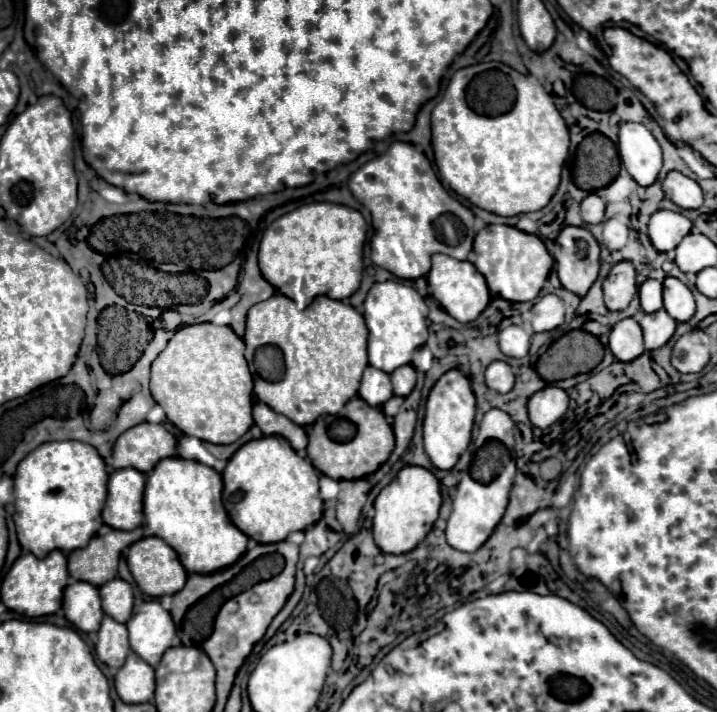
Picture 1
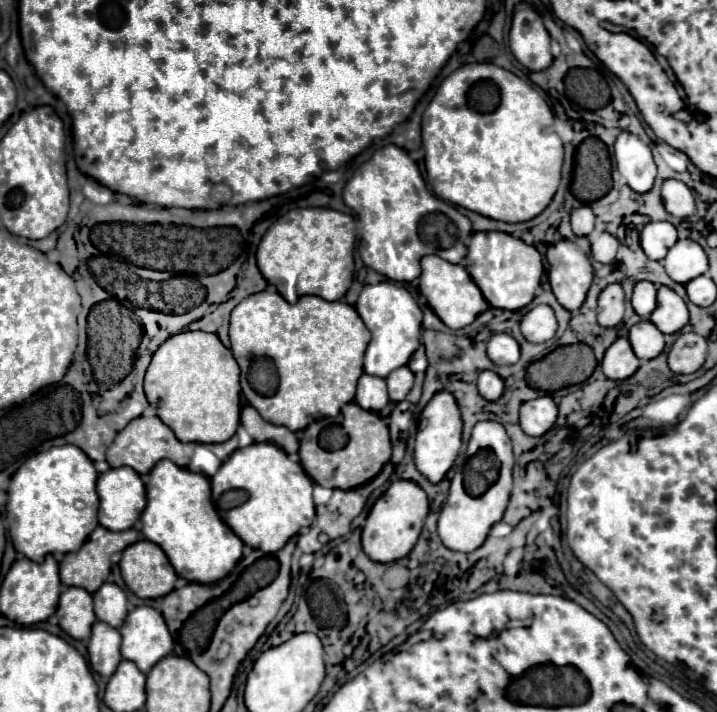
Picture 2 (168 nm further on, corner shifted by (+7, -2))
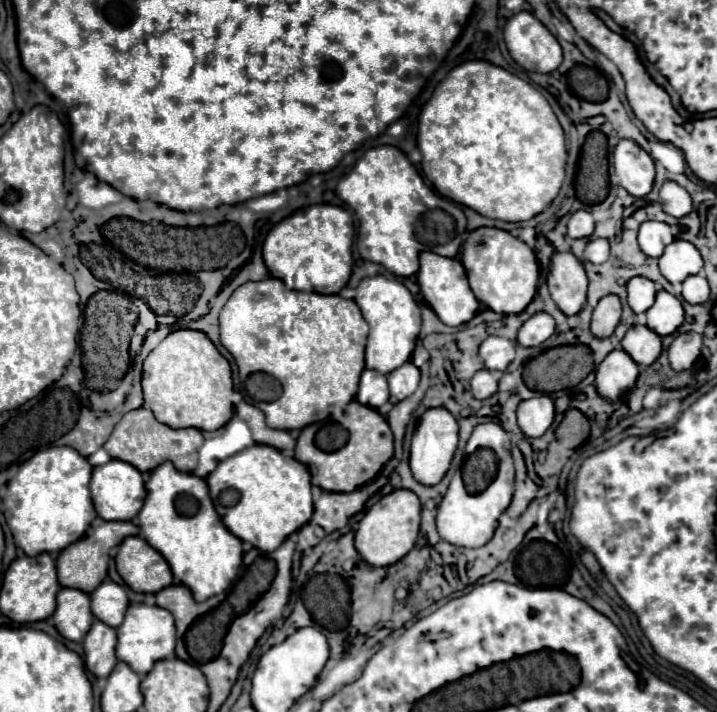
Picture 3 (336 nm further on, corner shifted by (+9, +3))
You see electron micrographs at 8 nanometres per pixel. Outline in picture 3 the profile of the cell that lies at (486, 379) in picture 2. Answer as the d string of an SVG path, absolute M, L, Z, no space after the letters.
M479 370L471 378L471 392L477 400L485 400L497 392L497 374L489 370Z

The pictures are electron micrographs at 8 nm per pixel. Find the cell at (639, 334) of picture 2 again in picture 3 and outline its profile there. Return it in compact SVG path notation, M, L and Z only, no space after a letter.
M635 324L627 330L621 346L637 364L649 366L661 354L661 336L645 324Z

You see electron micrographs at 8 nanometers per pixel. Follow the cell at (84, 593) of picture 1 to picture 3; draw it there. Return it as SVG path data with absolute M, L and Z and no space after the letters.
M61 588L57 594L57 610L53 622L57 632L73 642L81 642L93 624L93 614L89 608L89 594L81 590Z

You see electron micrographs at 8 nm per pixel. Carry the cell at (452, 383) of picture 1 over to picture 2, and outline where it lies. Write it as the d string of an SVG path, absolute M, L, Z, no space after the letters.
M447 391L437 393L423 409L421 419L419 419L413 459L415 459L419 473L425 475L431 483L439 483L445 477L445 473L453 467L461 449L461 427L463 427L463 421L461 421L459 407L455 403L455 397Z

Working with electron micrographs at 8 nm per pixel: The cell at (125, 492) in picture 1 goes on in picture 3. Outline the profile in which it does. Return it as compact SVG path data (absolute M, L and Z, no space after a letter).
M111 460L103 466L93 468L93 478L91 478L91 498L95 504L97 514L103 520L133 520L139 510L143 508L147 490L141 478L141 472L131 466L129 462L123 460Z

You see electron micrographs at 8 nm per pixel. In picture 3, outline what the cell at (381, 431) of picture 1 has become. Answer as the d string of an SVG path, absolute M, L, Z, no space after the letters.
M351 400L345 408L345 416L347 416L345 430L349 432L349 440L347 440L348 435L345 434L333 434L333 442L331 438L321 438L321 440L317 438L319 428L326 424L324 421L305 426L297 438L295 458L309 468L311 482L329 492L357 490L359 486L369 482L383 468L383 464L393 456L393 432L387 420L377 410L371 410L369 406L359 406L359 402Z

